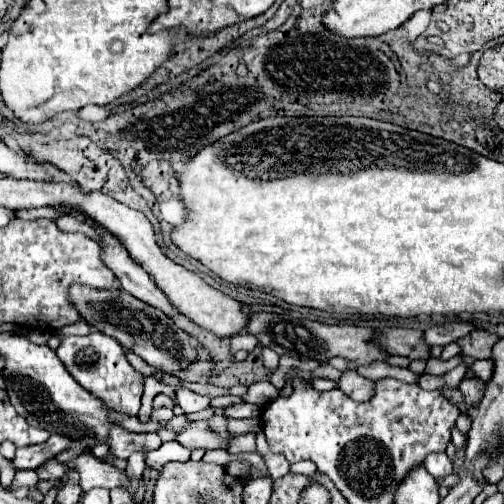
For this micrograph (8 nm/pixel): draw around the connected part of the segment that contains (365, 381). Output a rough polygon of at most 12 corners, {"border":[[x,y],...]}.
{"border":[[355,370],[343,372],[337,388],[357,402],[375,394],[375,382]]}

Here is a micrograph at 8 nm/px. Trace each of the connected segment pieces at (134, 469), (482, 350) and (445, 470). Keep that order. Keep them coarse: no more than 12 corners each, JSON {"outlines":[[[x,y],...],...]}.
{"outlines":[[[133,452],[127,458],[127,474],[133,486],[145,468],[145,452]],[[475,330],[459,340],[461,354],[491,358],[501,336]],[[445,452],[429,454],[423,462],[433,478],[453,472]]]}

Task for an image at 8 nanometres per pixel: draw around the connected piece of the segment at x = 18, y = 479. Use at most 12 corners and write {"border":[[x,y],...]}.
{"border":[[19,470],[11,488],[33,488],[37,484],[35,470]]}

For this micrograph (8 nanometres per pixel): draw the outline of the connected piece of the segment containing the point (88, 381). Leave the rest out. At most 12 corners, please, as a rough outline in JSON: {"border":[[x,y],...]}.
{"border":[[101,332],[61,338],[69,374],[107,408],[138,415],[145,376]]}

